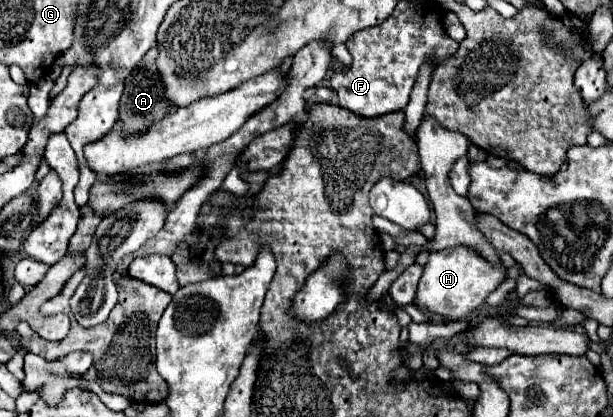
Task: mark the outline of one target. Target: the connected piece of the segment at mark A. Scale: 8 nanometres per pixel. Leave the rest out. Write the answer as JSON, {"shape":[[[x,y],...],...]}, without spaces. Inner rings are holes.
{"shape":[[[151,48],[143,56],[143,60],[125,78],[125,90],[123,90],[123,96],[121,96],[121,102],[119,102],[119,122],[121,122],[121,132],[125,136],[147,132],[147,128],[151,124],[163,120],[173,110],[171,108],[171,102],[165,98],[163,80],[159,76],[159,70],[157,70],[155,60],[157,60],[157,48]]]}

